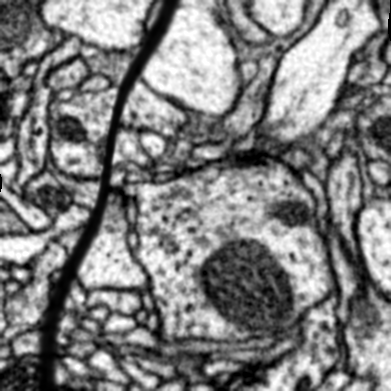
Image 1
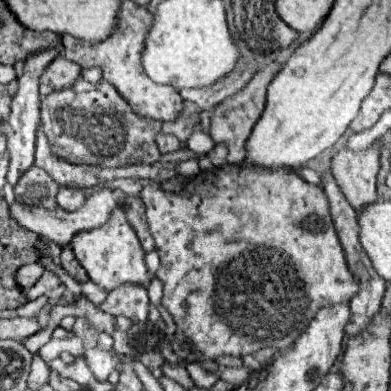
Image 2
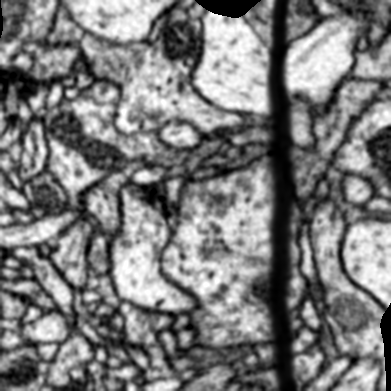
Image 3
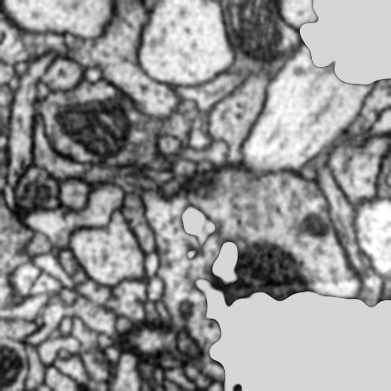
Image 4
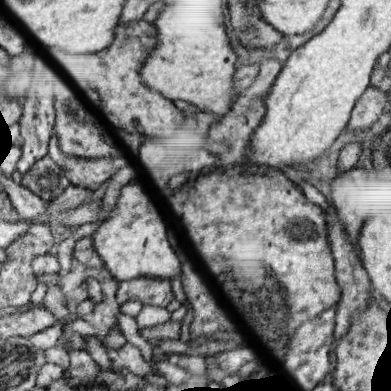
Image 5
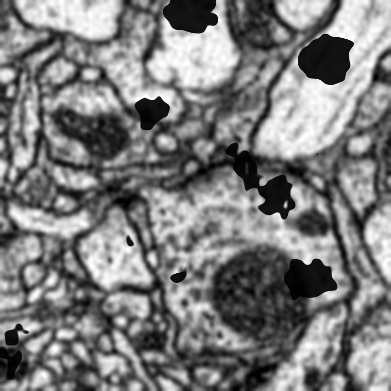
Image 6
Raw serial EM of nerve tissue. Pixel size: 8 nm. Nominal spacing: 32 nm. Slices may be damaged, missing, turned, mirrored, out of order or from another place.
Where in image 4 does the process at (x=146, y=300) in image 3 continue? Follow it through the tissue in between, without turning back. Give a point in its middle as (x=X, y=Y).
(x=110, y=254)

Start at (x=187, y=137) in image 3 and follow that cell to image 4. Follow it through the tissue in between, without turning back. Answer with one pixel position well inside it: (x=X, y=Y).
(x=167, y=145)

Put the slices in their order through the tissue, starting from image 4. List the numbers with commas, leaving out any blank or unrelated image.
4, 2, 6, 5, 1, 3

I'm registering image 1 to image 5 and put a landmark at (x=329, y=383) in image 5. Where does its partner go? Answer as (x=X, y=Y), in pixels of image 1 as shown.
(x=339, y=370)

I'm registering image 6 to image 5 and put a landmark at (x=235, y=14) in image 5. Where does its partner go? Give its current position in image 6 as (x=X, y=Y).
(x=243, y=7)

